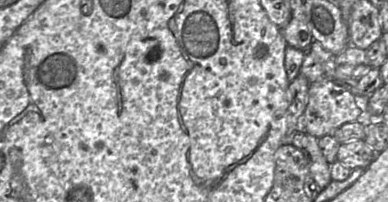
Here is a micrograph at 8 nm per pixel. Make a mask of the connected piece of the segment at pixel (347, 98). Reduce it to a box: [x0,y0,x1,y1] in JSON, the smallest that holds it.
[302,78,368,138]

